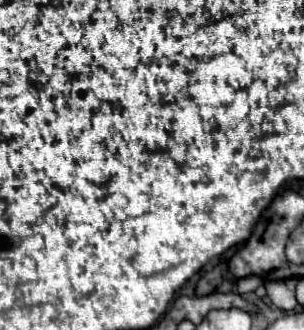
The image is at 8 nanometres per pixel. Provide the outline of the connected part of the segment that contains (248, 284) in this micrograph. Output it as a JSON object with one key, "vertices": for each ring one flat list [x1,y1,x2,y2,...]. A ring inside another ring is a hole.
{"vertices":[[248,275,248,277,242,277,238,279,236,287,238,287,238,293,244,295,244,293,250,293,250,291,256,291,264,281,258,277,258,275]]}

